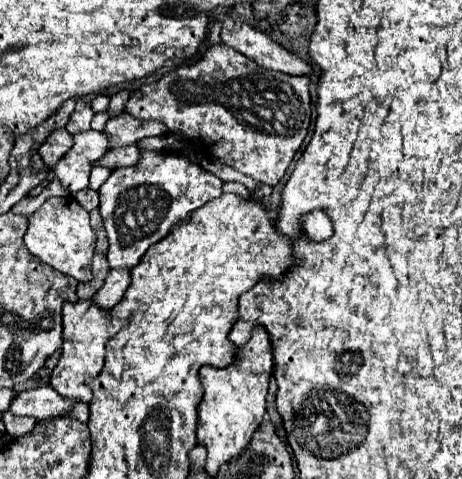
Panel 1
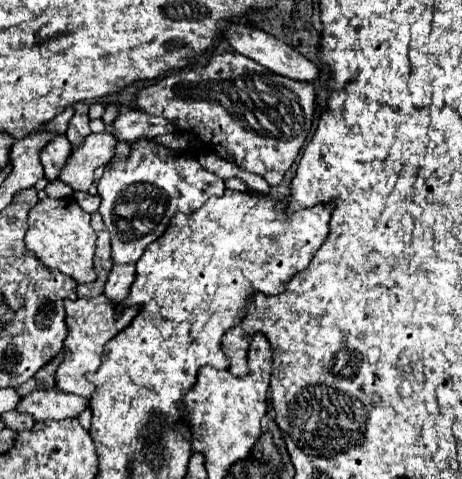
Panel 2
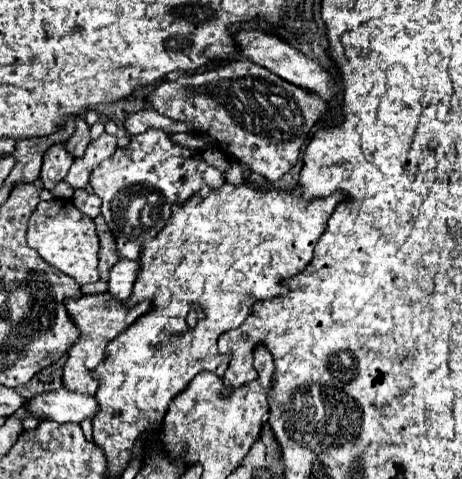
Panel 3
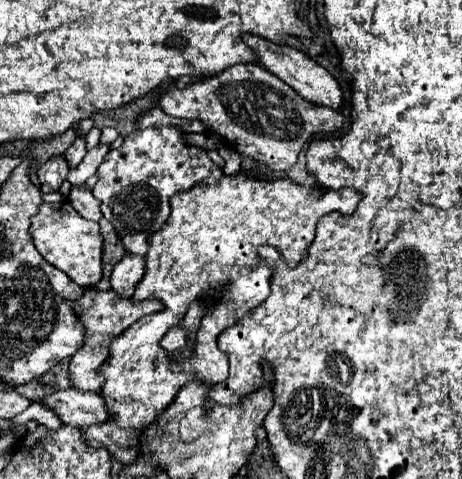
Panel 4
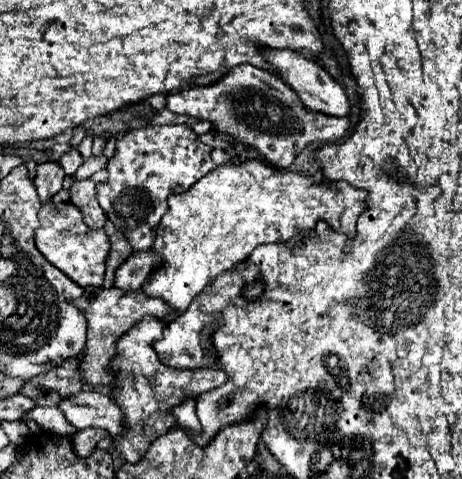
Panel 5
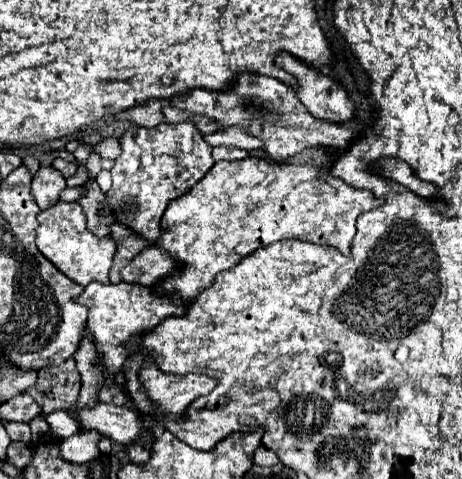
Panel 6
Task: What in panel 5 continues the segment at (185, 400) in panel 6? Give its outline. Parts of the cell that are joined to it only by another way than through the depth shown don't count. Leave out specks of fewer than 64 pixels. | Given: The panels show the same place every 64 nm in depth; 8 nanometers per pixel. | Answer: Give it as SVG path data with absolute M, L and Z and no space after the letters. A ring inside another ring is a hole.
M144 318L140 324L128 330L124 338L118 340L118 356L112 360L114 368L114 402L124 410L124 422L126 422L126 434L118 440L114 438L114 446L118 452L126 458L126 462L140 462L148 450L148 444L166 432L166 428L172 424L172 408L182 404L184 398L198 398L204 392L210 392L226 382L226 374L222 370L212 368L200 368L200 370L174 370L164 366L154 348L152 342L158 340L164 328L164 320L158 318Z

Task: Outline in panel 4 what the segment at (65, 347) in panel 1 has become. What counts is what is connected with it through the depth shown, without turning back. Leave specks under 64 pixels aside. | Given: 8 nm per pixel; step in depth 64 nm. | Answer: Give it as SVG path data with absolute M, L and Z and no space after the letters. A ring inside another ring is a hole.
M86 288L84 296L80 300L68 302L68 304L72 306L72 310L76 310L78 318L86 326L84 346L70 360L70 380L72 380L74 388L78 388L78 390L90 390L90 392L98 392L100 386L104 384L104 378L100 374L100 366L106 362L106 358L110 354L110 342L120 332L124 332L130 324L134 324L138 318L142 318L146 314L160 312L162 306L164 306L158 300L140 300L140 302L136 302L132 298L118 296L114 290L102 292L98 288Z

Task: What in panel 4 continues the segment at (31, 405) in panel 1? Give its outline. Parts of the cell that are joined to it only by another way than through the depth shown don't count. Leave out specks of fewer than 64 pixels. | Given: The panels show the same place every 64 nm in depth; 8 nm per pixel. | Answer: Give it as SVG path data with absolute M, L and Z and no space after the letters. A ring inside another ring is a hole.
M76 388L54 392L46 396L44 404L54 410L64 424L72 424L74 428L88 428L92 424L102 424L110 418L108 406L100 392L80 392Z

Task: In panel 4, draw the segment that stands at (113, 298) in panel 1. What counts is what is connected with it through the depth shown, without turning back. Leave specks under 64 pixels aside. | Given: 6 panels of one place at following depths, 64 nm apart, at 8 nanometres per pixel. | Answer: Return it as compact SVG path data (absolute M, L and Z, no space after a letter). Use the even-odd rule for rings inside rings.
M126 254L112 270L112 290L120 292L120 296L130 298L134 294L134 288L138 280L144 276L146 270L146 258L144 256L132 256Z

